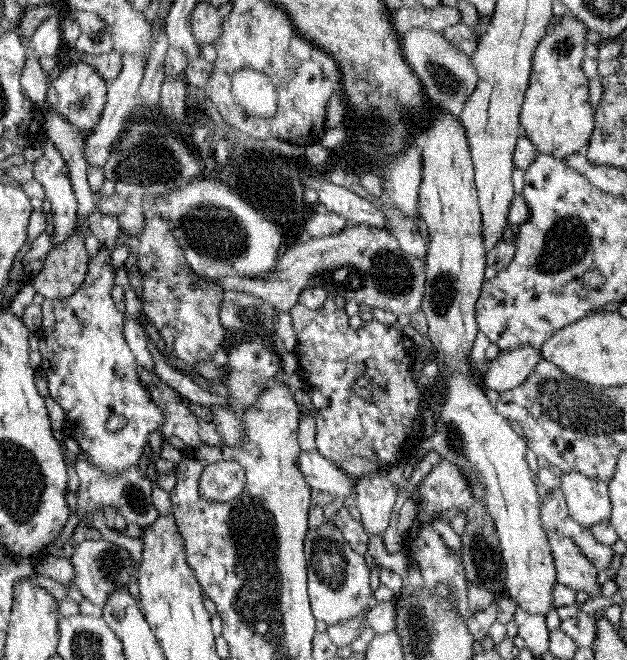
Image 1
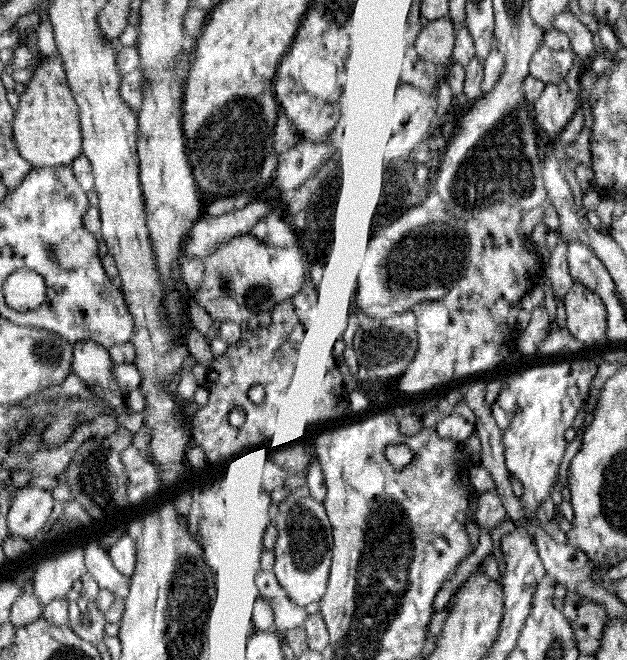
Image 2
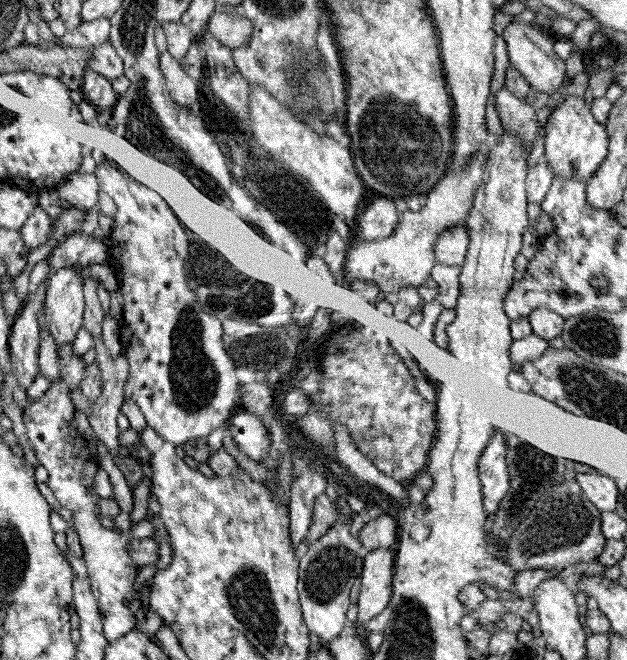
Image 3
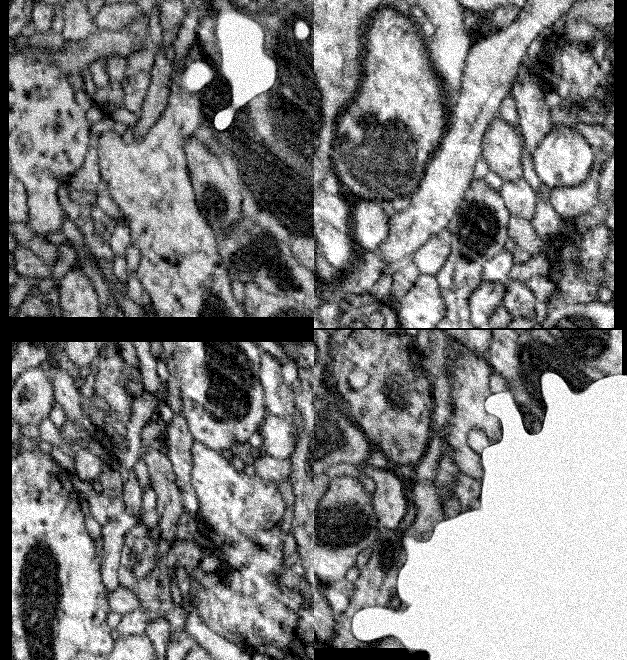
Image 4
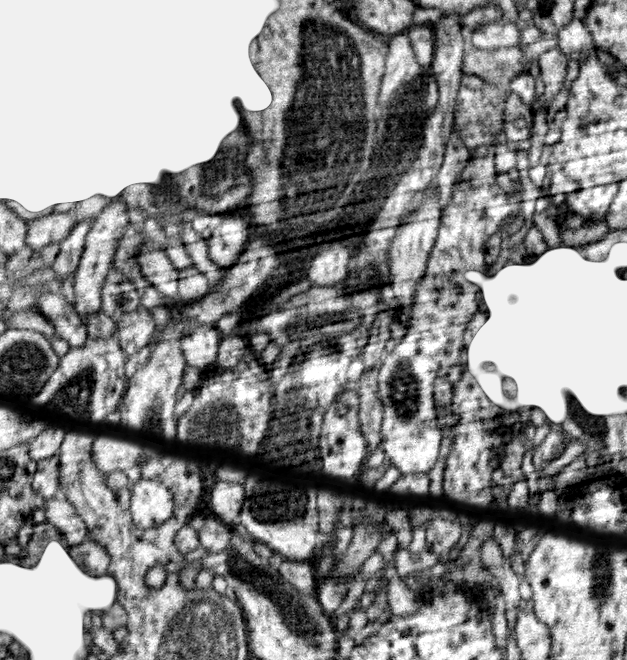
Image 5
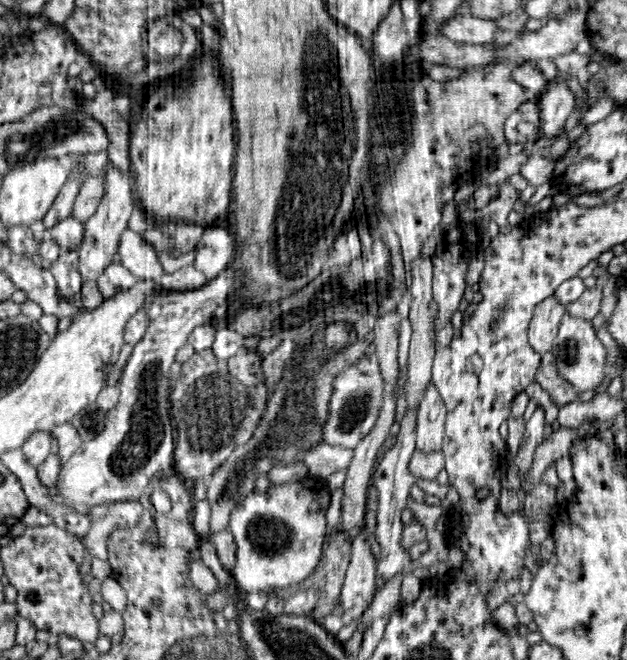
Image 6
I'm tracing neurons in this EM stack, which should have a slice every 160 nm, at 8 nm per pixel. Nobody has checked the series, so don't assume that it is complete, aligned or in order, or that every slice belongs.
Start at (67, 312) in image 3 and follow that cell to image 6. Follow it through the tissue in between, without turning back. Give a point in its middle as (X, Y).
(545, 318)

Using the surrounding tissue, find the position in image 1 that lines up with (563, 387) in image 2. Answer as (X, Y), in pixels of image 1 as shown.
(75, 403)

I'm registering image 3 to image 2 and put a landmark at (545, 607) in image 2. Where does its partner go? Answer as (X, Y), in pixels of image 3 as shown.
(83, 633)

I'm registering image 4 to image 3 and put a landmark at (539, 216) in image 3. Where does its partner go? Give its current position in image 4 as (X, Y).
(523, 212)

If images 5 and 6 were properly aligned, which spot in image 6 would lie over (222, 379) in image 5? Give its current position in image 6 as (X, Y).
(223, 355)

